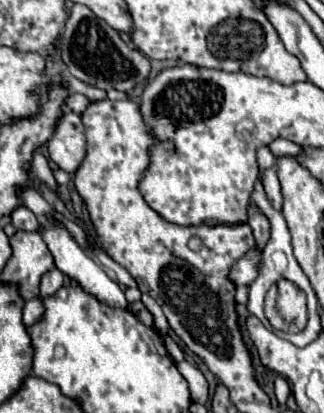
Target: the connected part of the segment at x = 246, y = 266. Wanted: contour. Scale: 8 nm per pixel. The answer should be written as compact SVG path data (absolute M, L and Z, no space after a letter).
M252 249L248 251L232 269L230 269L230 279L234 285L248 285L256 277L256 265L260 261L260 251Z

